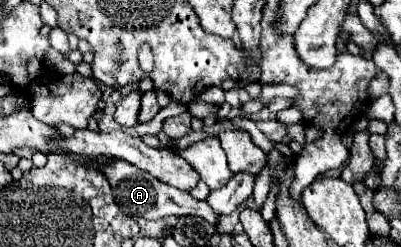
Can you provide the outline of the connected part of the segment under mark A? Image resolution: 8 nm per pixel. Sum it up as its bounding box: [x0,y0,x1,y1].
[106,158,218,224]

